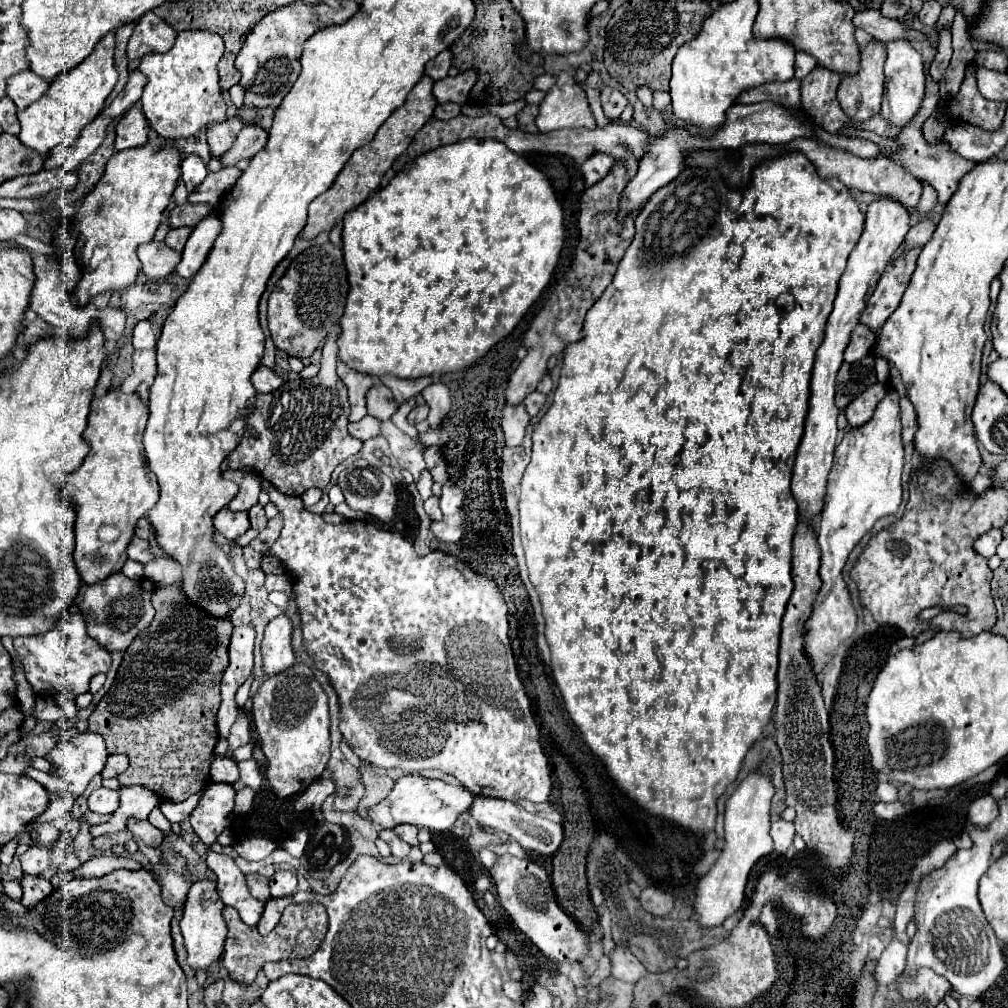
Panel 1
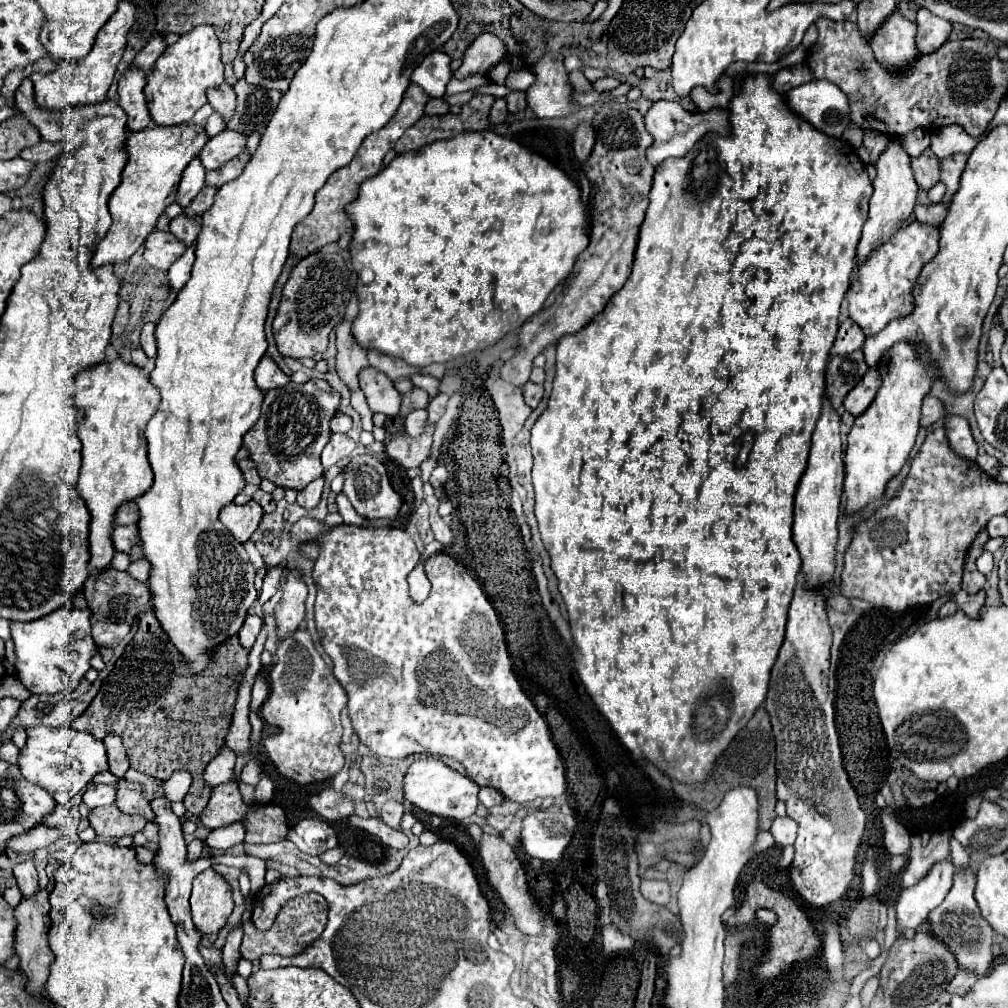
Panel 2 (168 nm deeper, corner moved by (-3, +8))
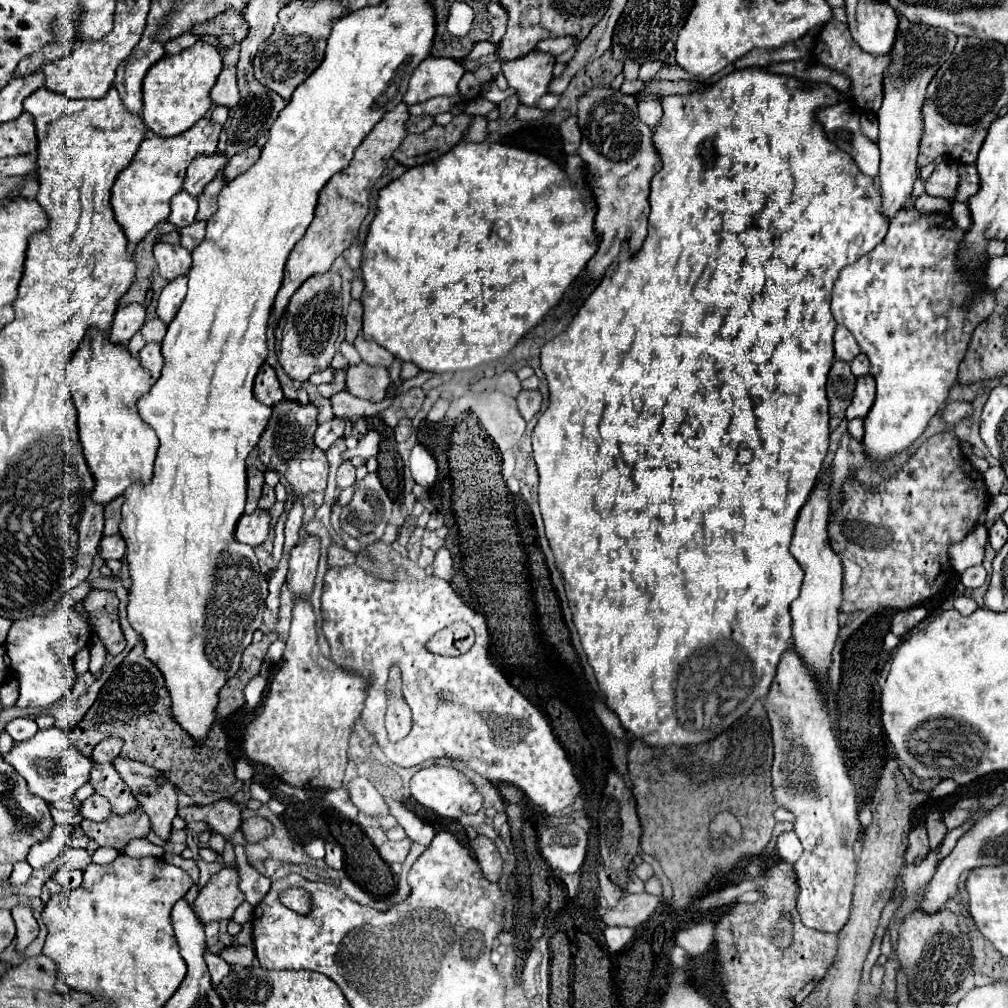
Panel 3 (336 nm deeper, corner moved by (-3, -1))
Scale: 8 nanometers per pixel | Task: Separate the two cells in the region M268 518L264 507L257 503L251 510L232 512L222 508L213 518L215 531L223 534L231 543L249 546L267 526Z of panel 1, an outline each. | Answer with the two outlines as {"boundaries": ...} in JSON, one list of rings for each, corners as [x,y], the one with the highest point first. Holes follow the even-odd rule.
{"boundaries":[[[[259,503],[253,506],[251,510],[248,510],[248,517],[250,522],[249,530],[233,540],[235,544],[243,547],[249,546],[252,540],[255,540],[256,536],[259,536],[260,532],[265,529],[268,522],[264,507]]],[[[222,508],[213,518],[215,531],[223,534],[231,543],[249,530],[248,511],[232,512],[229,508]]]]}

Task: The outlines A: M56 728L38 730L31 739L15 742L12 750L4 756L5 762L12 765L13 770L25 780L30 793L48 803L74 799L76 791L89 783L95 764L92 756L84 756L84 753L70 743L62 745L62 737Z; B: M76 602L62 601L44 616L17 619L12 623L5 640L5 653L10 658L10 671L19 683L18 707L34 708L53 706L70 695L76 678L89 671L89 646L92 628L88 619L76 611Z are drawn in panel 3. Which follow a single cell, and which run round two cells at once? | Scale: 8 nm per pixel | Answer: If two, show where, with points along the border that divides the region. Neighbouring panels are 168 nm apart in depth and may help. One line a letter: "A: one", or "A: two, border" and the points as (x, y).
A: one
B: two, border (88, 648), (82, 648), (74, 656), (73, 667), (77, 675)

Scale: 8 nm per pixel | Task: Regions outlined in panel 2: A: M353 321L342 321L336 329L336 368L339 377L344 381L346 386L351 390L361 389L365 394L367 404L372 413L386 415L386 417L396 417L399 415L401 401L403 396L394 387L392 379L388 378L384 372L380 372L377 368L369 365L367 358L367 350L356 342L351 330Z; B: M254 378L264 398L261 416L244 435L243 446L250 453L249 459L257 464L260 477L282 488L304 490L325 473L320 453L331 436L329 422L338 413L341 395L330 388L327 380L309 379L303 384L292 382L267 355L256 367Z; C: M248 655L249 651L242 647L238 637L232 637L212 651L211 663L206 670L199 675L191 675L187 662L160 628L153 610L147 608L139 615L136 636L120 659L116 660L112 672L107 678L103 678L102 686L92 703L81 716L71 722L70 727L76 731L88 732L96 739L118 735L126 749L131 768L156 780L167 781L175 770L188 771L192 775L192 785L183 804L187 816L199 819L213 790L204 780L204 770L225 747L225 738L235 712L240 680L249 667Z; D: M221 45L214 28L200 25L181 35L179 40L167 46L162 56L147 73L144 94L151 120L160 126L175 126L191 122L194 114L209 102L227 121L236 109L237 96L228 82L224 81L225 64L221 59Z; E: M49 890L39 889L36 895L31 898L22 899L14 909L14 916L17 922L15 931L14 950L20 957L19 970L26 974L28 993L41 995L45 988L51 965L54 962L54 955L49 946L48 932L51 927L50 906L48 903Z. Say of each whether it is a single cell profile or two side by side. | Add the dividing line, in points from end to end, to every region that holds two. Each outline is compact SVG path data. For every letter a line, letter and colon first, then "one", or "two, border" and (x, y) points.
A: two, border (368, 364), (356, 375), (359, 388)
B: two, border (290, 380), (282, 387), (273, 387), (264, 393)
C: one
D: two, border (224, 81), (206, 92), (207, 101)
E: one

